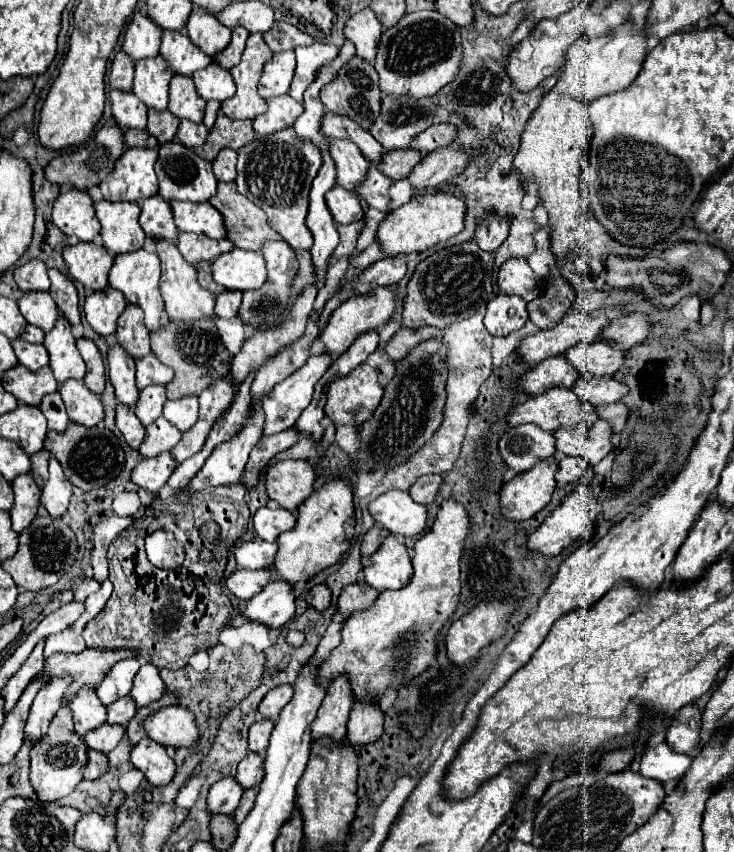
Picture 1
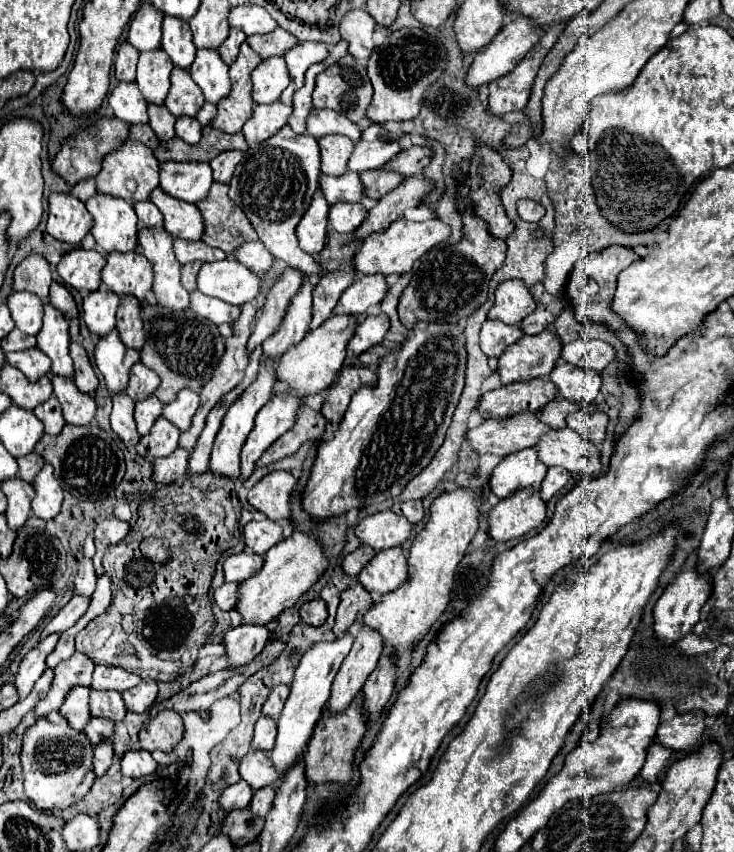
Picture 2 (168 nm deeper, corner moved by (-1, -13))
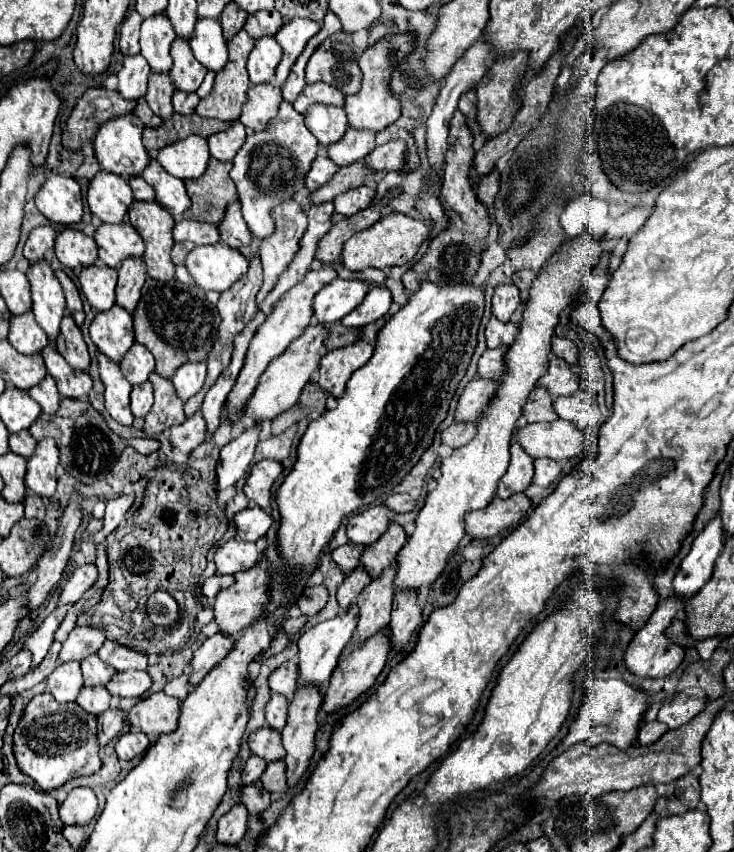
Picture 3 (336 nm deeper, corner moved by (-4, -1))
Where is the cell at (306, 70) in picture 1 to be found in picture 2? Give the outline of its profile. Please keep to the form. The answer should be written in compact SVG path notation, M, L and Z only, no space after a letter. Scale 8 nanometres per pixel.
M299 43L293 49L289 49L289 53L285 53L285 61L289 67L289 75L291 75L291 83L289 87L281 93L281 103L285 105L293 105L293 95L297 89L301 89L301 85L305 83L305 73L311 65L325 61L329 55L327 47L321 43Z

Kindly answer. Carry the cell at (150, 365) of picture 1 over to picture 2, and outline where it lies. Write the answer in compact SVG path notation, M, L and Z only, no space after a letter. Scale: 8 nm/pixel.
M135 363L133 369L131 369L131 379L129 379L129 387L127 387L127 395L133 399L133 401L141 401L149 395L155 393L155 389L159 387L161 379L157 377L157 373L153 373L151 369L147 369L145 365Z

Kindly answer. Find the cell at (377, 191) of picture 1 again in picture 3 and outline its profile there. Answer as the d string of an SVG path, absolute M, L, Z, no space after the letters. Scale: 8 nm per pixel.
M318 155L312 165L310 171L304 177L304 185L308 191L318 189L320 185L324 185L324 181L328 181L328 177L332 177L332 173L336 173L336 165L332 165L332 161L328 161L328 157Z

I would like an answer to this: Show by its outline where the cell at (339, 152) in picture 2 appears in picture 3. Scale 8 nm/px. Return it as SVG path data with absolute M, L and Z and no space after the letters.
M316 103L312 105L312 109L306 111L304 119L306 119L306 127L310 129L310 133L314 133L314 137L322 147L332 145L332 141L340 141L340 137L348 129L344 109L334 105Z

